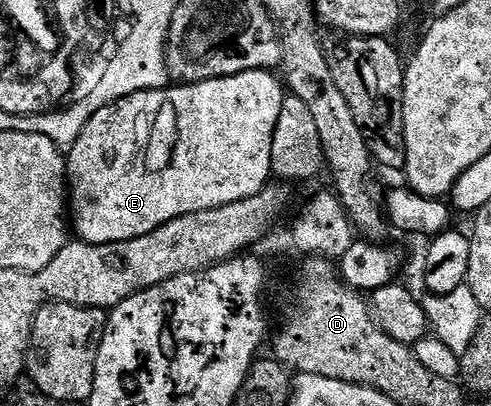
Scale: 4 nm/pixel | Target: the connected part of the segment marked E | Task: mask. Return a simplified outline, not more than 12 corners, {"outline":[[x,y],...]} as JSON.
{"outline":[[272,70],[140,91],[67,151],[82,243],[270,186]]}

